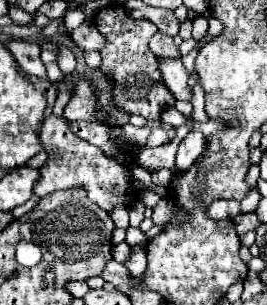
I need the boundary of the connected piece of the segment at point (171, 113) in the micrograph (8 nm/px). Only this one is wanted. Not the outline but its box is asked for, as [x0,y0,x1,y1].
[162,107,196,131]

